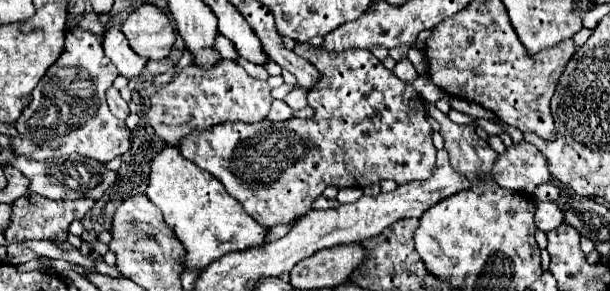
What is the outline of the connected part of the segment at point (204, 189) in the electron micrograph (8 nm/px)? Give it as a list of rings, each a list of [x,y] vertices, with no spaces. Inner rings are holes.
[[[164,146],[150,162],[150,184],[146,196],[162,210],[166,224],[188,250],[186,264],[206,268],[220,256],[250,246],[262,246],[268,228],[260,226],[246,214],[236,198],[226,194],[226,188],[206,170],[192,164],[176,146]]]

